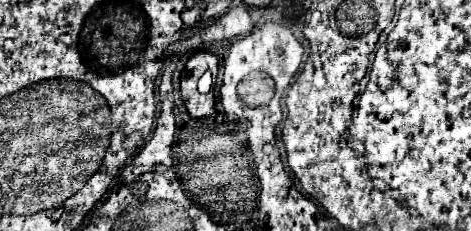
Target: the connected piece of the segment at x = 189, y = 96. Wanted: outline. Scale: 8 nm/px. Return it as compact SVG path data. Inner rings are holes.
M183 78L181 80L181 96L183 102L189 110L189 114L193 118L201 118L201 116L209 116L215 112L215 94L199 94L195 88L195 78Z

